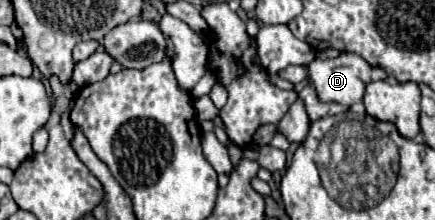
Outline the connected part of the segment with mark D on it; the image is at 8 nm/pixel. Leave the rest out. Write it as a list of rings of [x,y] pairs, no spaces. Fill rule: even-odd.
[[[344,52],[338,58],[320,60],[308,64],[310,84],[322,102],[338,102],[352,106],[364,96],[364,88],[370,82],[370,64],[358,54]]]

